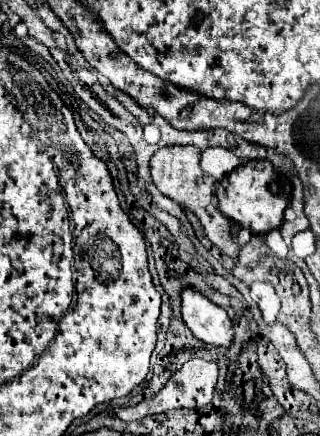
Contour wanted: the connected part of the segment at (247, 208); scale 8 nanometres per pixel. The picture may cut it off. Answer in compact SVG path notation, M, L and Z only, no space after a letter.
M250 160L232 170L228 178L220 180L216 188L220 212L238 226L252 230L252 234L268 234L282 224L284 208L290 204L290 180L280 174L268 160Z

